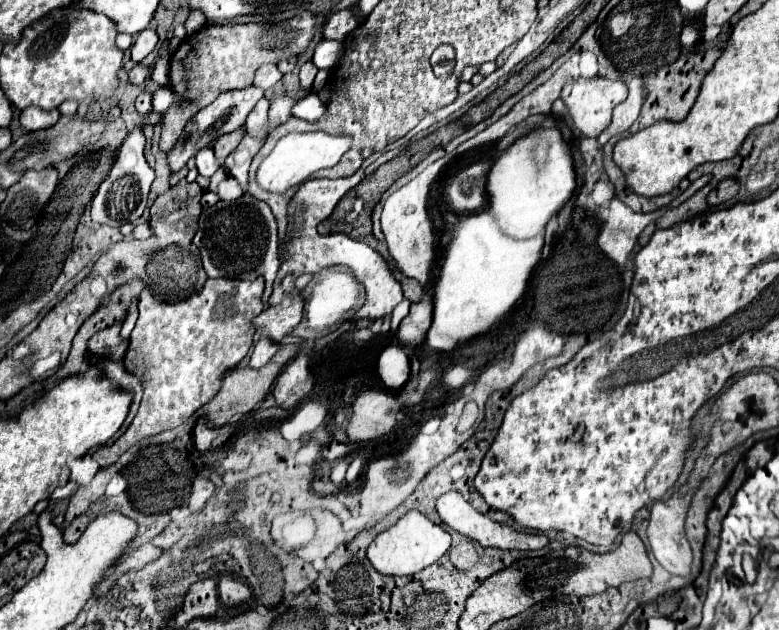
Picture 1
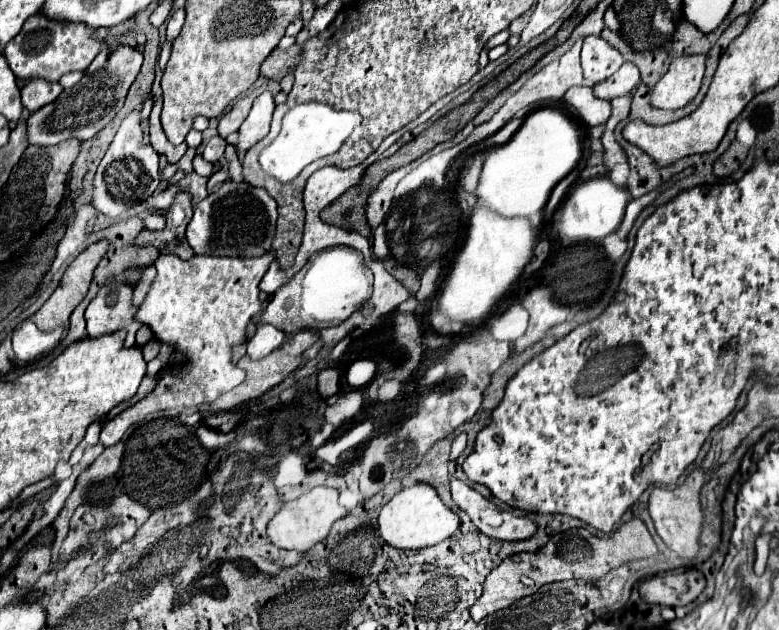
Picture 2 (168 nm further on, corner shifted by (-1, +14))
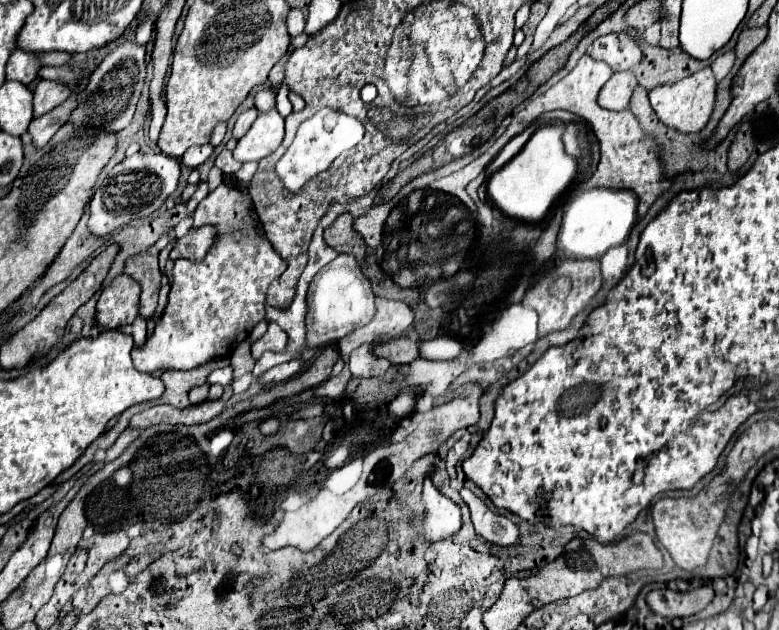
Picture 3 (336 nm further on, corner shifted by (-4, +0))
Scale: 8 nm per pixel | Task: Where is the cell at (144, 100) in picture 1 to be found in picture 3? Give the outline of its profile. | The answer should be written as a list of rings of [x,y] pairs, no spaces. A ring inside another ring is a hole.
[[[134,154],[124,158],[120,164],[112,168],[108,178],[102,186],[94,192],[90,200],[90,220],[88,230],[92,236],[102,238],[118,230],[120,226],[130,224],[136,218],[150,216],[158,210],[164,200],[176,190],[180,178],[180,160],[172,156],[148,156],[148,154]]]

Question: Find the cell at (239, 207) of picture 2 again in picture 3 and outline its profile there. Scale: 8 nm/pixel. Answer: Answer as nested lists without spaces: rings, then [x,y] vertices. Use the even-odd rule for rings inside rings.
[[[202,226],[202,228],[196,228],[196,230],[192,228],[186,236],[176,240],[176,244],[170,252],[170,260],[178,260],[178,258],[202,260],[212,244],[214,244],[212,226]]]

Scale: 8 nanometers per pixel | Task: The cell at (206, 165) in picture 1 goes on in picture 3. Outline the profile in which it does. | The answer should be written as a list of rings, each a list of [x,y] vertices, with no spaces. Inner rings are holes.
[[[224,148],[224,150],[218,154],[218,158],[216,158],[216,166],[218,166],[224,174],[234,174],[234,172],[240,170],[242,164],[232,158],[232,152],[230,152],[230,150]]]

